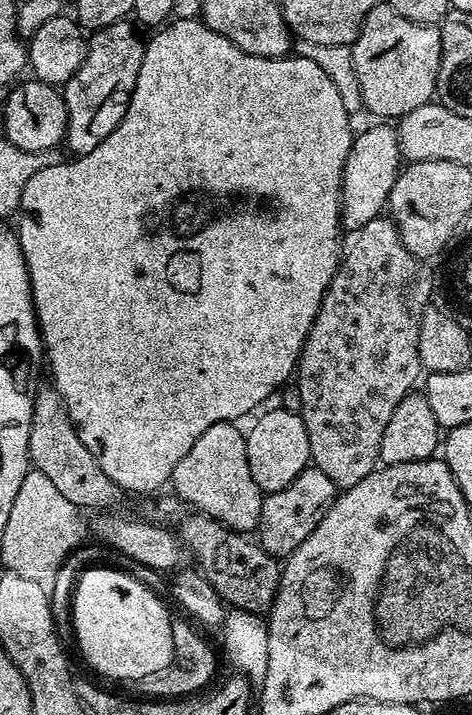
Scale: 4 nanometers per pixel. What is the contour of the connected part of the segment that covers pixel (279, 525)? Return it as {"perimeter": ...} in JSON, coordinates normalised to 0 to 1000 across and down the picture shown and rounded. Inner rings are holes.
{"perimeter":[[[655,652],[606,680],[587,688],[572,688],[561,692],[555,702],[555,719],[551,720],[551,736],[547,740],[547,759],[564,769],[564,775],[587,780],[608,780],[657,747],[665,747],[665,736],[691,724],[699,708],[712,701],[716,684],[682,657]]]}

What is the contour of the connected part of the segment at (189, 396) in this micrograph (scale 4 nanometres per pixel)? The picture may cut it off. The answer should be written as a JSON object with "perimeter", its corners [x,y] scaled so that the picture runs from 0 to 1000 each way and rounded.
{"perimeter":[[[367,27],[350,32],[345,38],[316,55],[305,64],[305,80],[301,81],[301,98],[292,98],[292,115],[280,127],[280,136],[271,144],[267,159],[258,171],[191,215],[161,218],[153,225],[108,229],[95,235],[85,235],[64,255],[55,255],[55,266],[47,266],[38,303],[42,315],[32,315],[30,323],[42,338],[42,348],[51,357],[51,365],[59,373],[59,386],[68,392],[68,424],[76,428],[76,445],[85,456],[85,469],[93,473],[93,490],[100,508],[110,508],[110,526],[114,541],[136,557],[136,566],[148,579],[148,590],[157,590],[157,601],[165,601],[165,613],[199,635],[212,656],[235,669],[250,681],[265,690],[271,688],[331,688],[339,681],[354,678],[364,670],[369,652],[394,634],[403,624],[419,618],[419,611],[445,596],[462,590],[500,590],[506,582],[517,582],[523,576],[540,578],[557,559],[568,559],[576,554],[583,543],[593,543],[602,536],[621,530],[627,510],[636,506],[636,491],[644,488],[644,476],[653,471],[653,463],[661,460],[665,445],[678,432],[682,417],[708,389],[712,376],[720,372],[725,362],[725,341],[720,347],[720,324],[725,326],[725,243],[733,232],[733,221],[742,215],[742,204],[750,194],[750,178],[746,179],[748,164],[737,159],[733,150],[725,148],[722,133],[699,109],[691,106],[680,92],[672,87],[661,87],[655,81],[612,76],[589,81],[555,81],[553,78],[523,78],[487,53],[470,53],[453,42],[445,42],[432,35],[430,27],[377,28]]]}

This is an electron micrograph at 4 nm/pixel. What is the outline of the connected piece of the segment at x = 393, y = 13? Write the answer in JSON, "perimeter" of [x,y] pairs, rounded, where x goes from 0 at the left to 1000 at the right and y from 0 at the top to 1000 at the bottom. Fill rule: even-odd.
{"perimeter":[[[799,3],[784,20],[775,20],[758,53],[742,66],[750,98],[765,122],[765,143],[797,165],[845,165],[869,159],[869,154],[886,154],[886,148],[917,144],[936,76],[930,38],[869,31],[869,25],[852,25],[852,20],[843,20],[843,14],[828,11],[820,3]]]}

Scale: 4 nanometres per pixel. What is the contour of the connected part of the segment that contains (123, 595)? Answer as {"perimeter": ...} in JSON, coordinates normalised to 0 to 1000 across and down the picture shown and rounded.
{"perimeter":[[[186,794],[169,806],[169,813],[161,817],[161,829],[153,834],[153,878],[161,883],[161,901],[169,905],[169,912],[178,916],[178,923],[212,945],[231,945],[237,951],[271,951],[284,954],[292,948],[309,948],[309,943],[335,943],[335,937],[352,937],[352,931],[364,929],[369,915],[369,892],[364,891],[367,857],[356,857],[356,850],[303,817],[297,811],[286,811],[280,806],[269,806],[263,800],[252,800],[246,794]]]}

